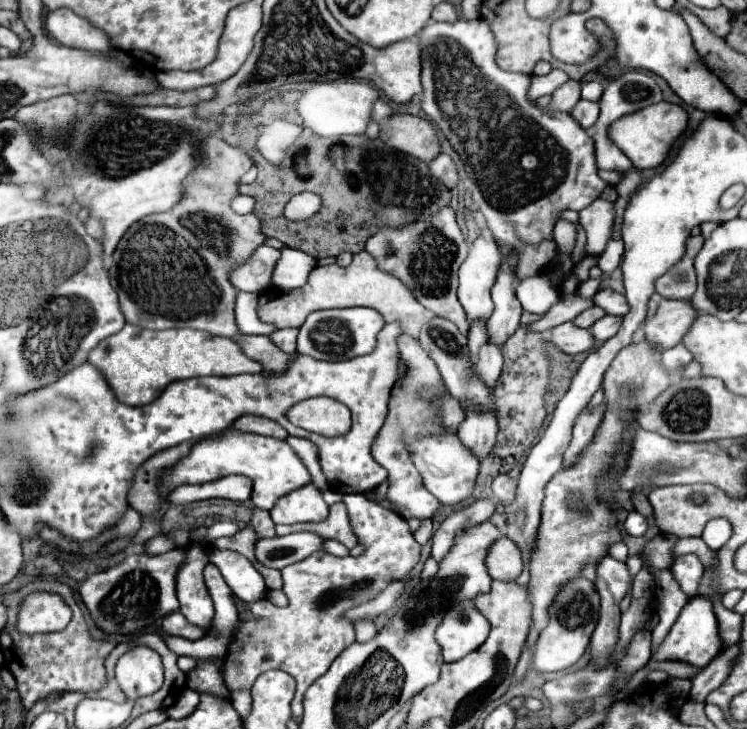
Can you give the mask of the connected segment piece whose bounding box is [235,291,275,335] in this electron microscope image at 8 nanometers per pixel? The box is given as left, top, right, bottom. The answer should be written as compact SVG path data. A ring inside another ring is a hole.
M239 293L235 303L235 319L243 333L251 335L269 335L275 331L275 327L265 325L257 317L257 295L255 293Z

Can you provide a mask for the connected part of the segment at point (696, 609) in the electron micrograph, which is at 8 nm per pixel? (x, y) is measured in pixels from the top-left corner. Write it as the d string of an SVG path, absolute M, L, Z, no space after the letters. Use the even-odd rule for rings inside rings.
M697 595L687 601L683 607L679 619L671 627L671 633L665 637L665 641L659 645L659 649L652 653L651 658L656 661L665 661L665 659L683 659L691 665L707 665L717 653L721 651L721 639L717 631L717 619L711 607L711 601Z

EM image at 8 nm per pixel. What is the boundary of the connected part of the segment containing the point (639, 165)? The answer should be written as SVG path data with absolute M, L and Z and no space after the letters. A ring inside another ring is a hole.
M661 101L657 105L651 105L647 109L635 111L619 119L617 123L611 125L609 133L611 133L613 143L631 159L635 169L655 169L667 159L671 145L687 129L687 123L689 123L689 115L681 105Z

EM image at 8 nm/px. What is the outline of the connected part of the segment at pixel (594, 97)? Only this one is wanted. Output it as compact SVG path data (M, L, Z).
M591 81L591 83L583 83L581 87L581 99L591 99L591 101L599 101L603 93L603 85L597 83L597 81Z

